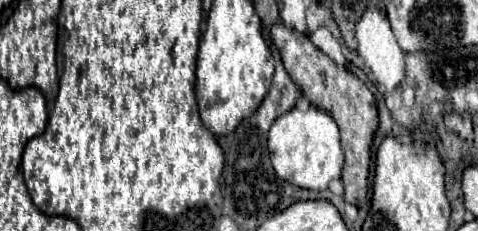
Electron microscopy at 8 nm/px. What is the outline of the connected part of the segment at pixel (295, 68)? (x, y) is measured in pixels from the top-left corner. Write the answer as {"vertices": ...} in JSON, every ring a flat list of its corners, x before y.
{"vertices":[[275,24,271,28,271,38,281,52,285,70,293,82,303,90,311,104,319,106,335,118,341,130,341,148,345,154,345,166,341,174,345,184,345,200,349,204,357,204,359,208,365,206,369,190,369,150,379,126,379,110,373,92,353,72,337,66,329,56,325,56,305,34,295,32,285,24]]}

